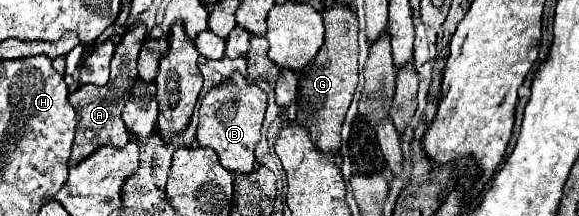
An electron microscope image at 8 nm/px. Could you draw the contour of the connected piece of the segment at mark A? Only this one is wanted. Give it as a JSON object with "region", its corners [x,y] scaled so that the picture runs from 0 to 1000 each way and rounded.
{"region":[[[240,116],[237,134],[226,134],[223,153],[216,153],[199,227],[195,282],[192,282],[192,366],[181,403],[164,403],[164,394],[143,394],[133,421],[126,421],[119,440],[119,477],[126,486],[126,505],[133,514],[133,597],[130,597],[130,662],[126,662],[126,699],[123,699],[123,736],[119,764],[133,764],[143,736],[150,736],[157,708],[164,708],[171,681],[178,671],[195,671],[195,681],[212,681],[226,625],[209,551],[212,495],[223,458],[226,403],[237,366],[237,264],[240,264],[240,227],[247,208],[250,181],[250,116]]]}

